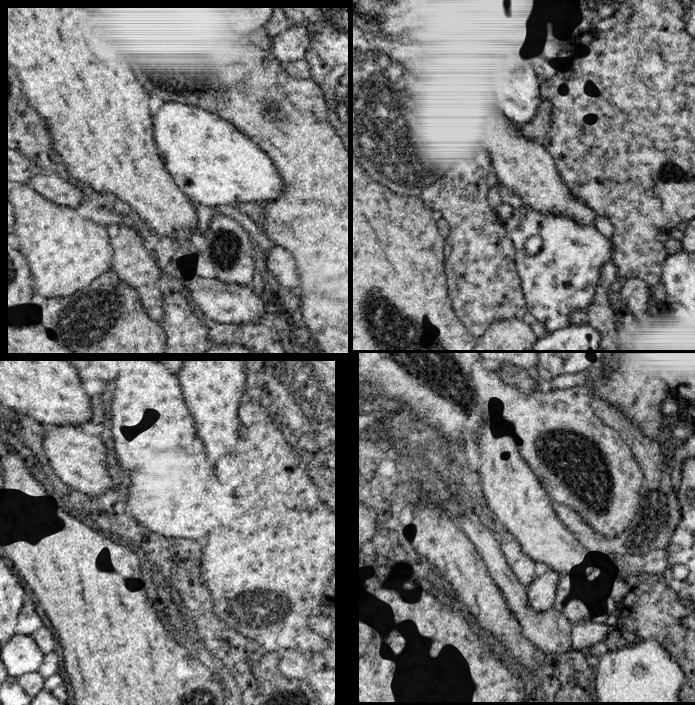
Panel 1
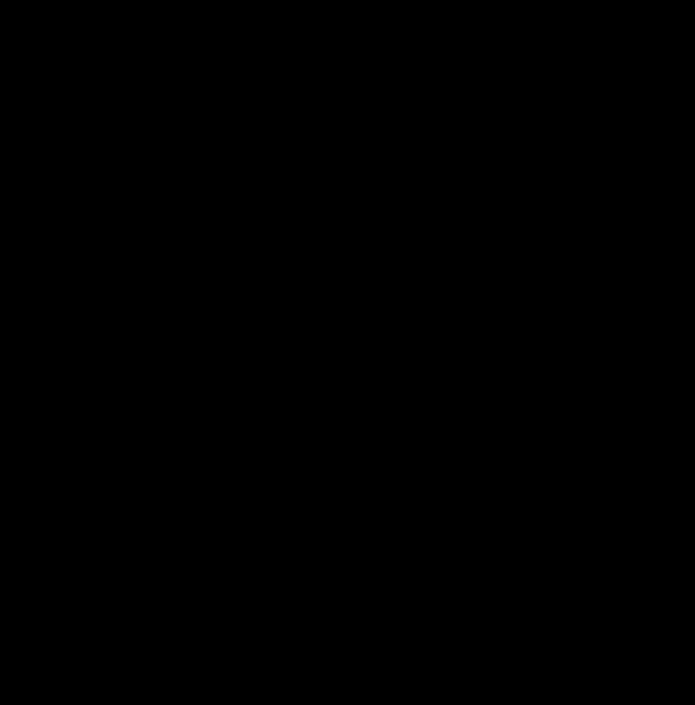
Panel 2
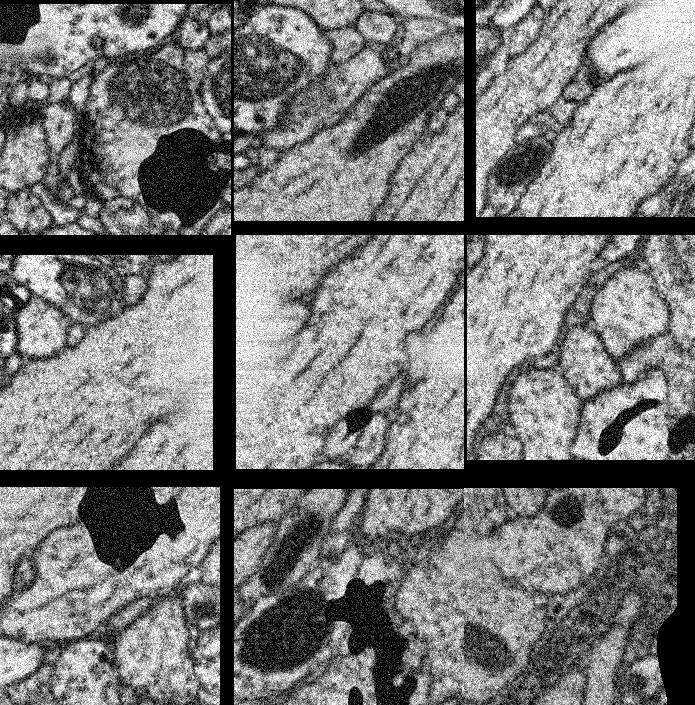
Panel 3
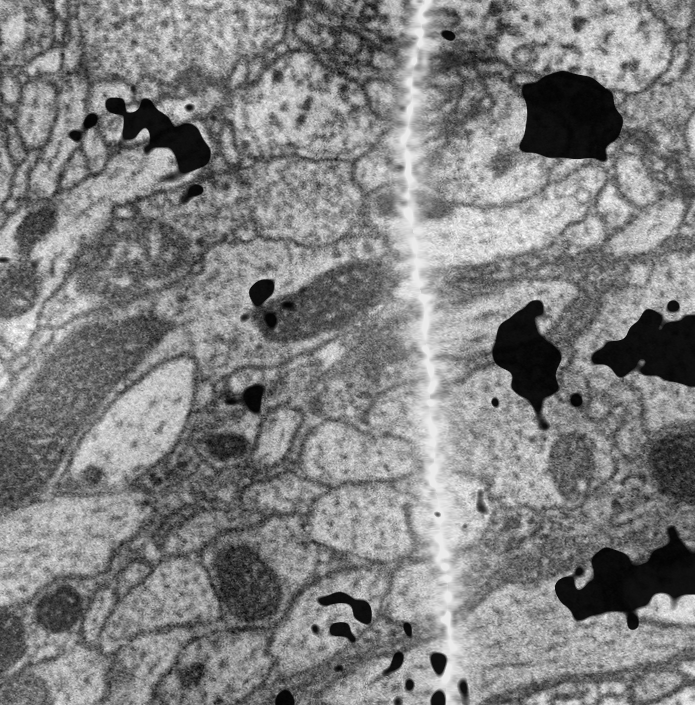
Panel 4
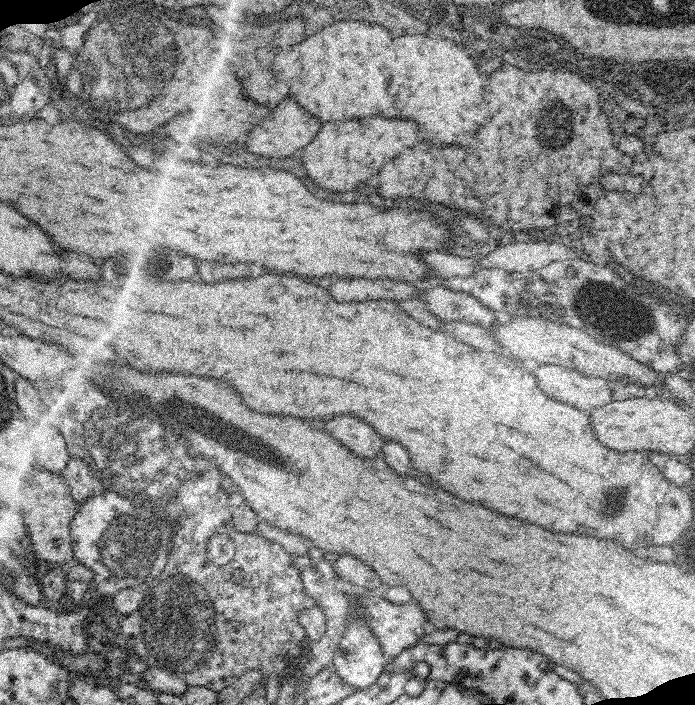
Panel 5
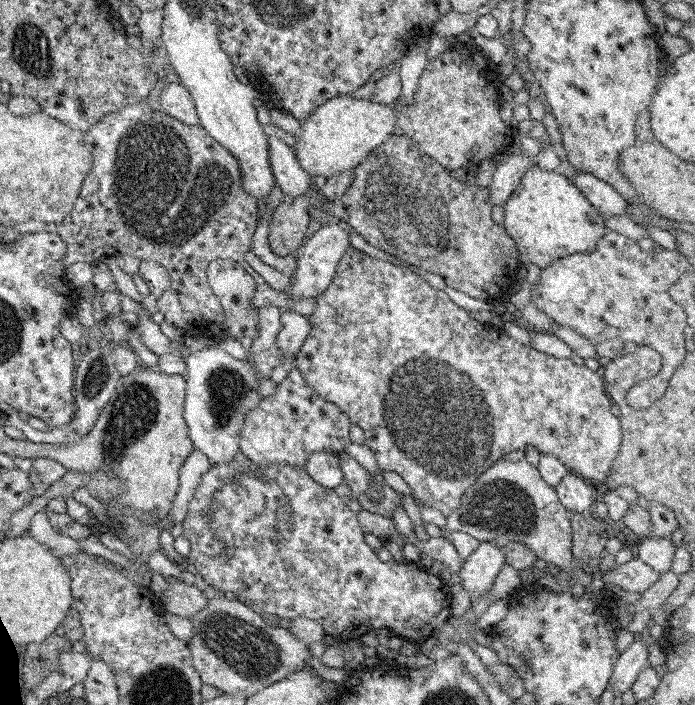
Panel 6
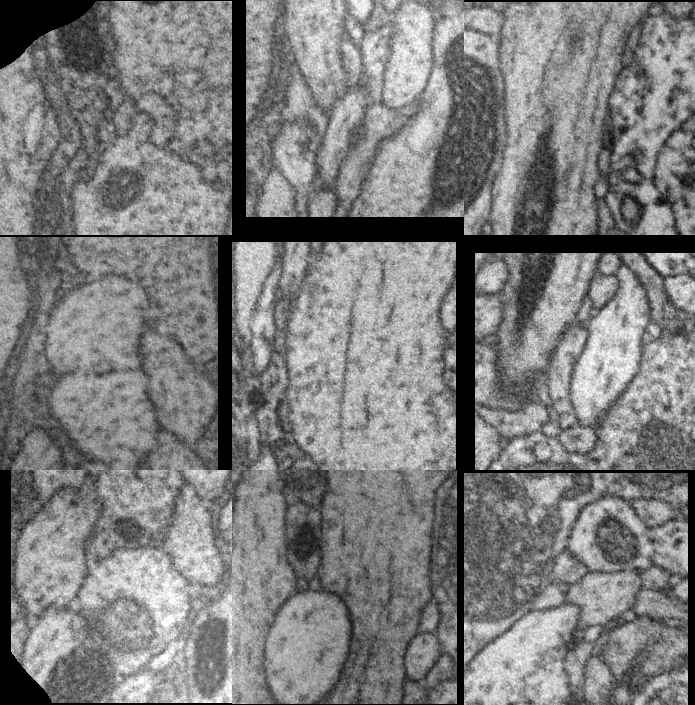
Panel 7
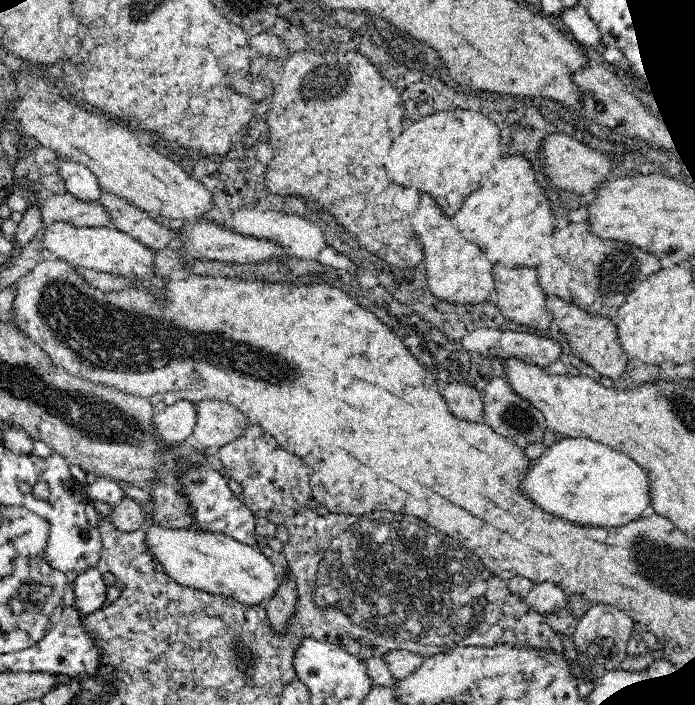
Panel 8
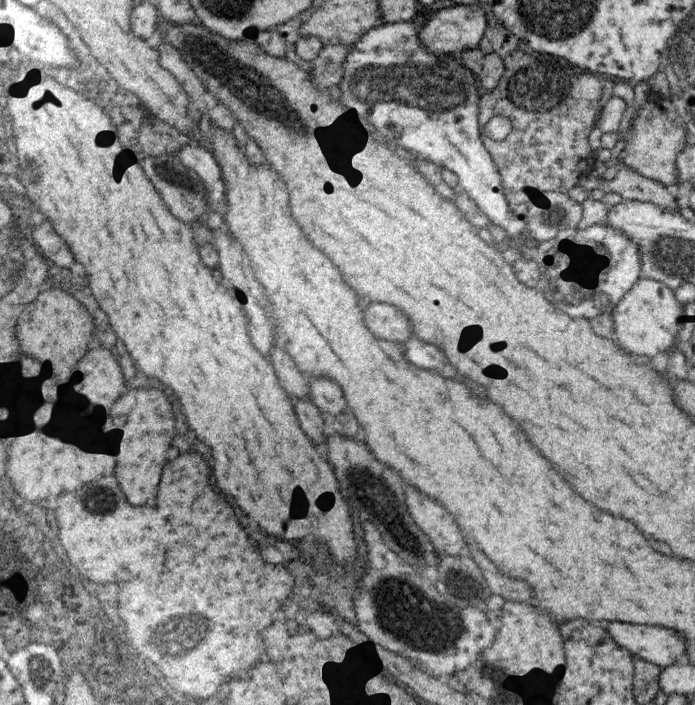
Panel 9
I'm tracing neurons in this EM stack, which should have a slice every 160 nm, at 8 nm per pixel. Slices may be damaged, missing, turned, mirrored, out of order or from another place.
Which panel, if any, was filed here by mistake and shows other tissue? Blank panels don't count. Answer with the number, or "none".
6

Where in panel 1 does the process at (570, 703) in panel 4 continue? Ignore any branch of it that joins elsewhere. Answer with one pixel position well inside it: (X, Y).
(19, 656)

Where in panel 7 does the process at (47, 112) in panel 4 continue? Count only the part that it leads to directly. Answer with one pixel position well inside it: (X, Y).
(601, 597)

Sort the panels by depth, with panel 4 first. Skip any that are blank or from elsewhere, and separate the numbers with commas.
4, 1, 8, 7, 5, 3, 9

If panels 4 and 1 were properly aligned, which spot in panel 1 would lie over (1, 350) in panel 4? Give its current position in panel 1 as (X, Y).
(284, 22)

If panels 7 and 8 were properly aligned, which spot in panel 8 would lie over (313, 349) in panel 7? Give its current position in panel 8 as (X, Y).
(353, 325)

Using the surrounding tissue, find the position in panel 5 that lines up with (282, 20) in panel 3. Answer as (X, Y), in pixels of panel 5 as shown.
(77, 519)

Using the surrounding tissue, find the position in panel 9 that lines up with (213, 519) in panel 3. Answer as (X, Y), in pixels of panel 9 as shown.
(469, 502)

